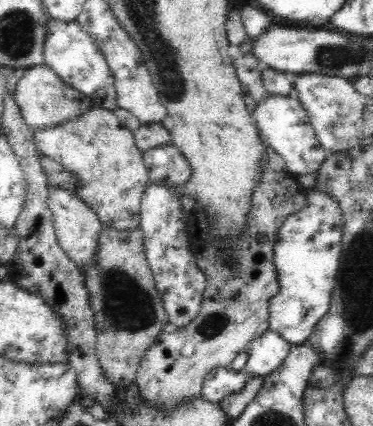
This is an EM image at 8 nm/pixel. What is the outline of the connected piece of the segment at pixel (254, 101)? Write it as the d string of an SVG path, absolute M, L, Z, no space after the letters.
M254 39L242 42L239 45L238 57L233 60L236 76L242 85L243 99L250 113L269 97L262 82L262 70L258 66L260 61L254 58L252 46Z

